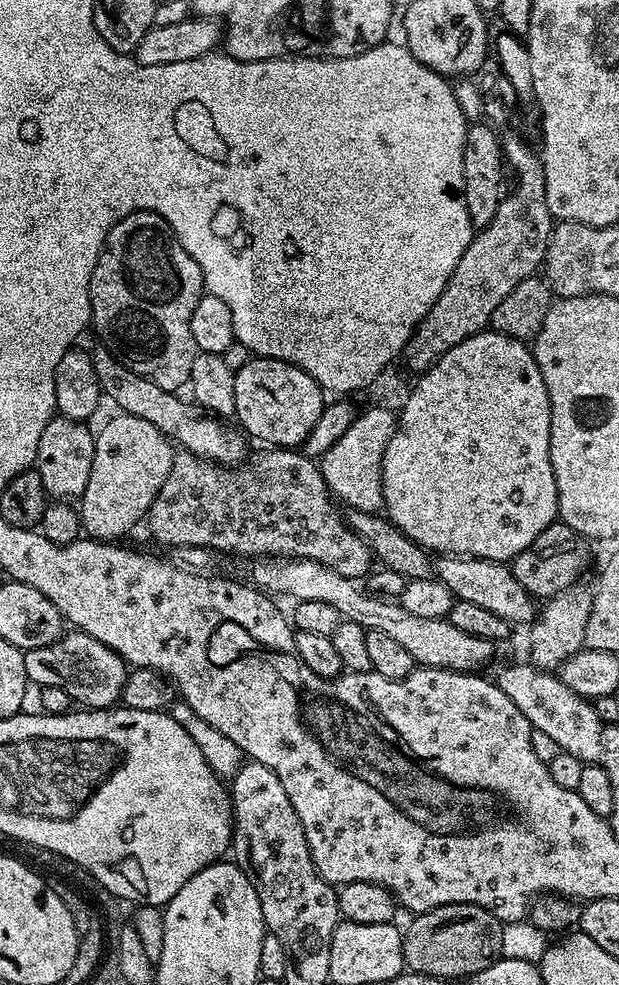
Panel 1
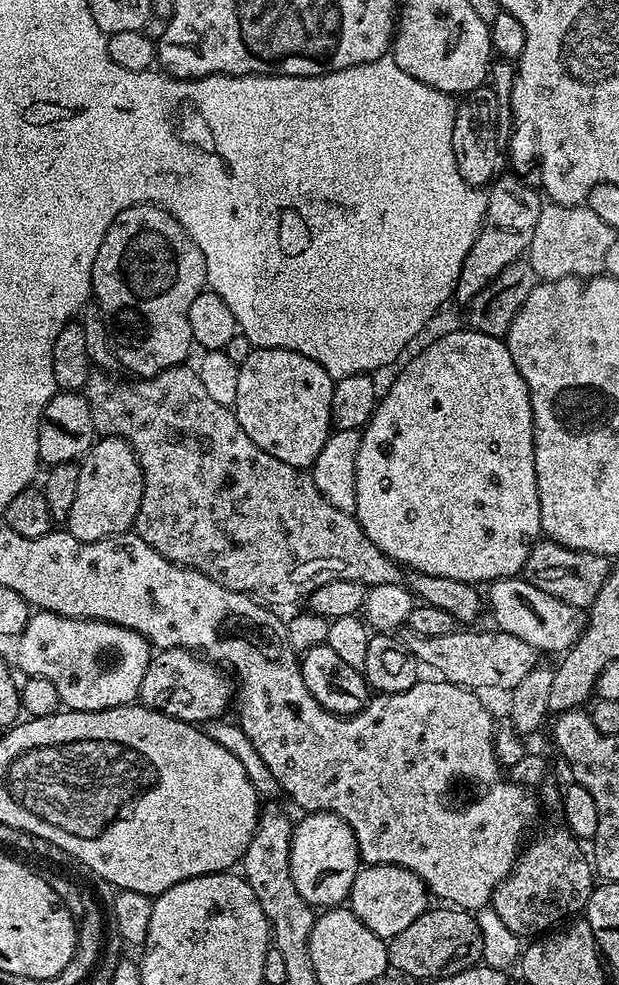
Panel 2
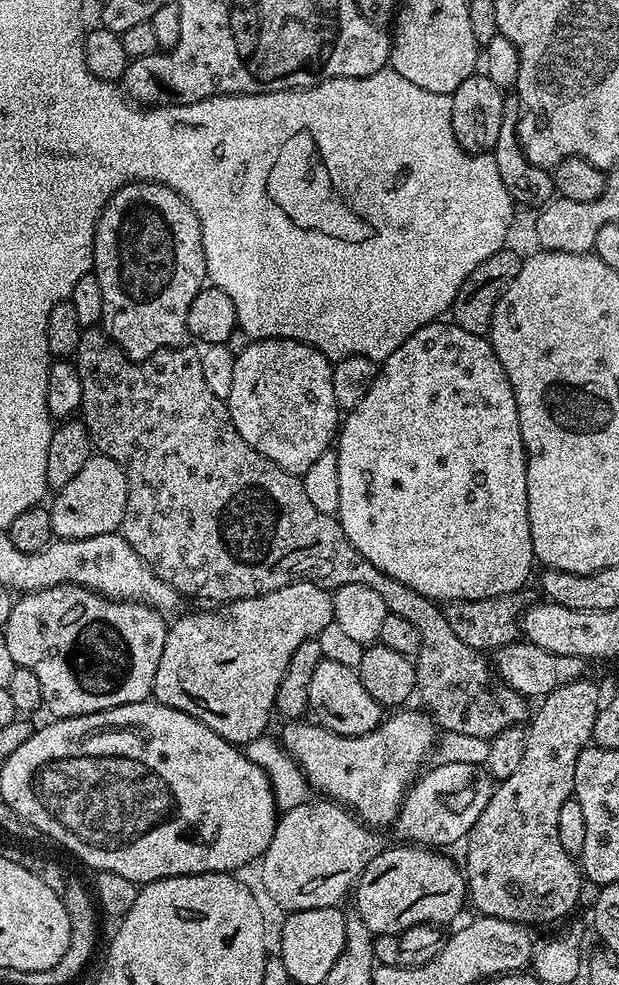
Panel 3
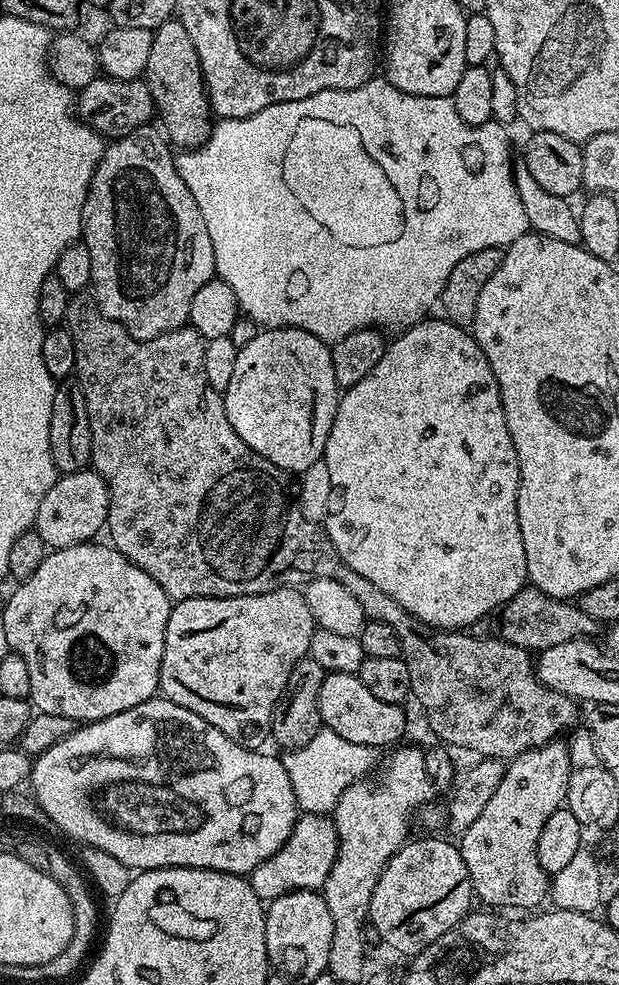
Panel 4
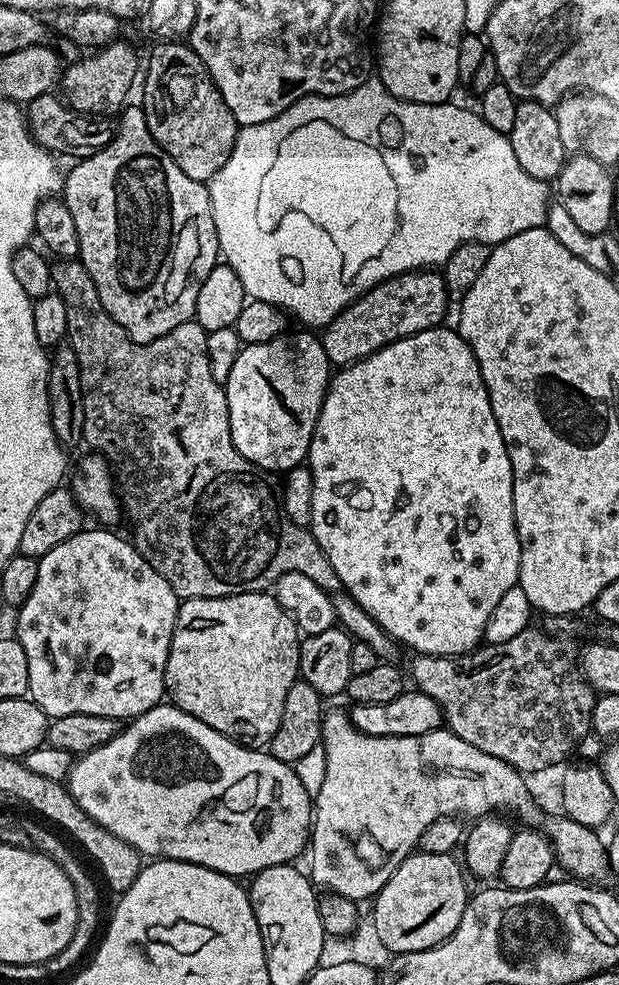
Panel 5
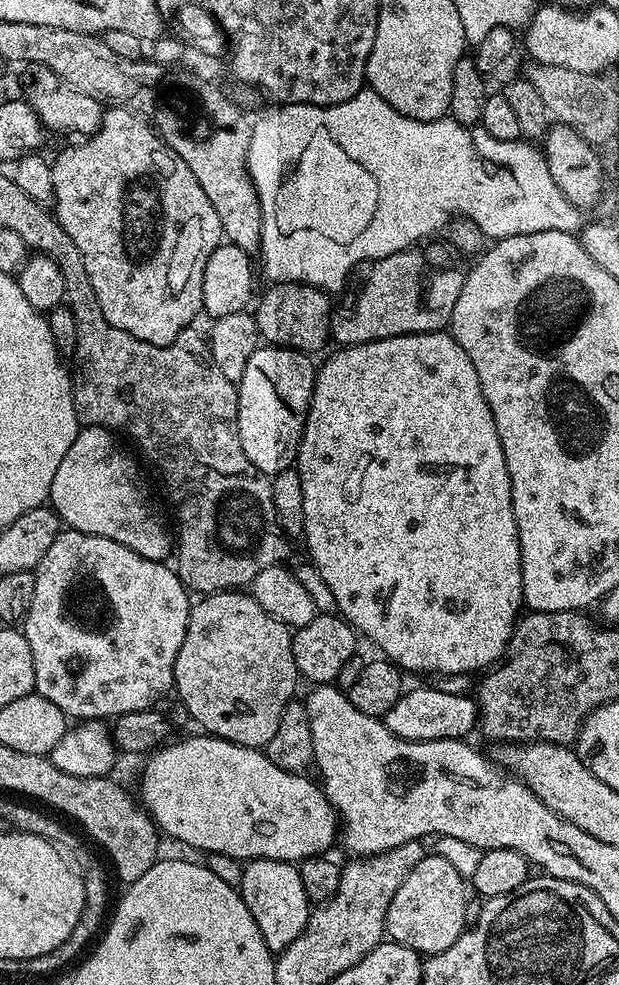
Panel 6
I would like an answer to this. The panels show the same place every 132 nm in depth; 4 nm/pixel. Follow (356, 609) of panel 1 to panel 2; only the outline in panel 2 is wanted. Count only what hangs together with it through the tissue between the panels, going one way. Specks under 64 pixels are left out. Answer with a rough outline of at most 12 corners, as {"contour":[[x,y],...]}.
{"contour":[[499,630],[409,635],[425,669],[508,694],[538,653]]}

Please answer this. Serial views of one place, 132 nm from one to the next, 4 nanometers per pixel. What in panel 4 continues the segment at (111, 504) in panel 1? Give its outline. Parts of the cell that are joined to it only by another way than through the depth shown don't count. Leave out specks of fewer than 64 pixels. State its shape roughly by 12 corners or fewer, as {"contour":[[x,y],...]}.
{"contour":[[95,470],[46,490],[34,530],[49,550],[105,531],[108,487]]}

